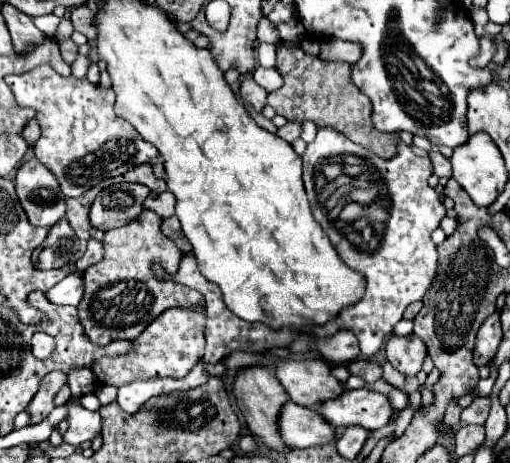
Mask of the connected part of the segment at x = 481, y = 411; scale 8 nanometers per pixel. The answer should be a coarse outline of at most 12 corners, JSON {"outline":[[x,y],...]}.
{"outline":[[478,397],[461,413],[462,424],[484,425],[490,397]]}

